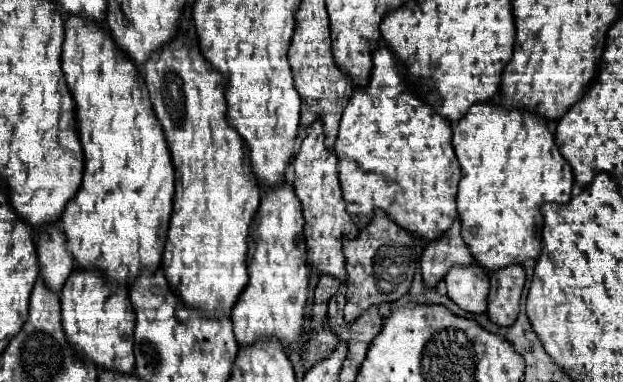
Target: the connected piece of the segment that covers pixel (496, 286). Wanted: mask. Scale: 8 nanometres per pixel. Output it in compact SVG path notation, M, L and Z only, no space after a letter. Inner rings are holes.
M511 265L491 273L487 315L495 325L509 327L515 323L519 315L523 287L525 287L525 271L519 265Z

